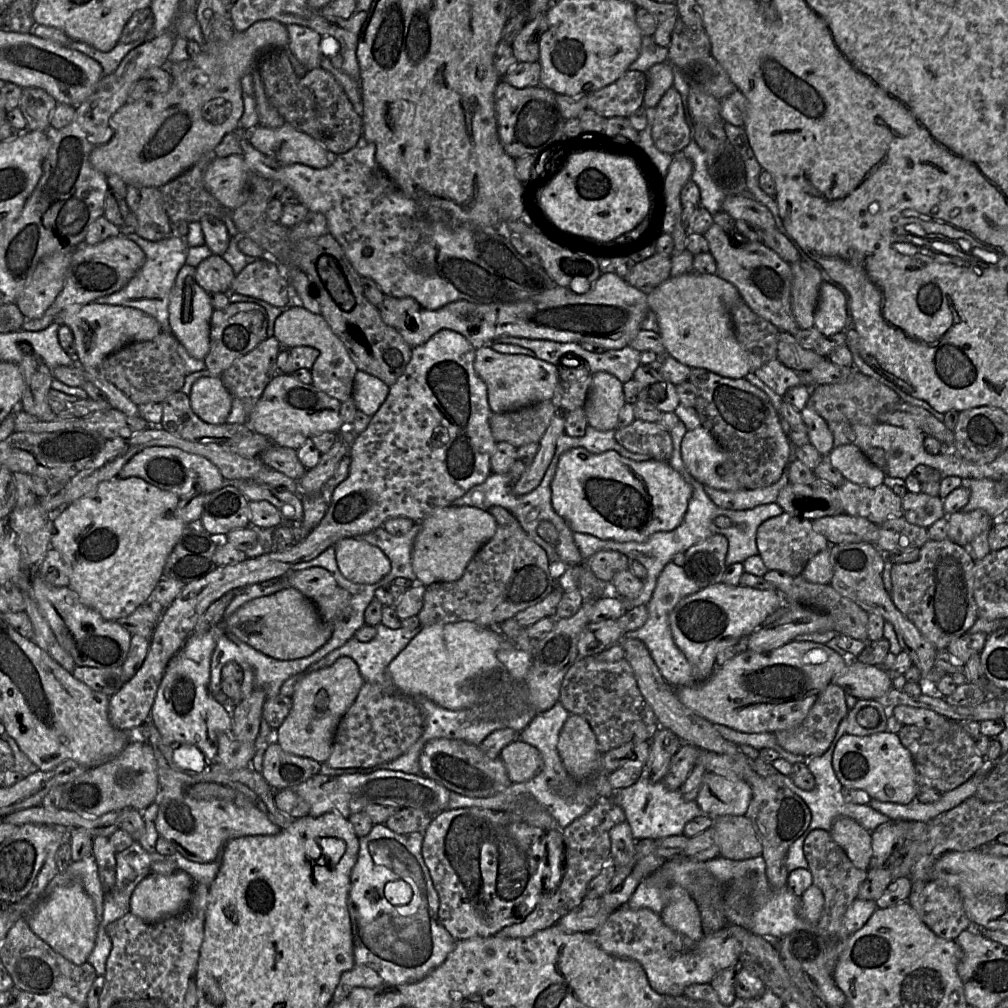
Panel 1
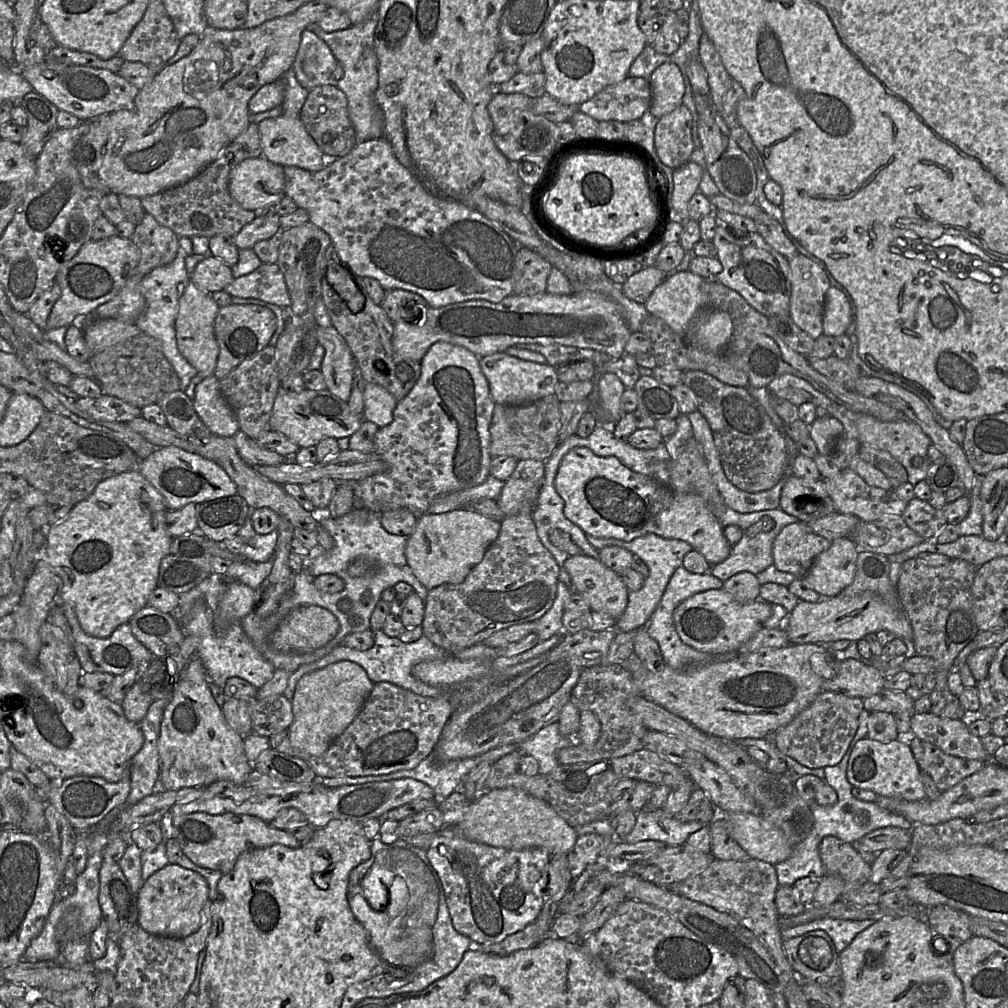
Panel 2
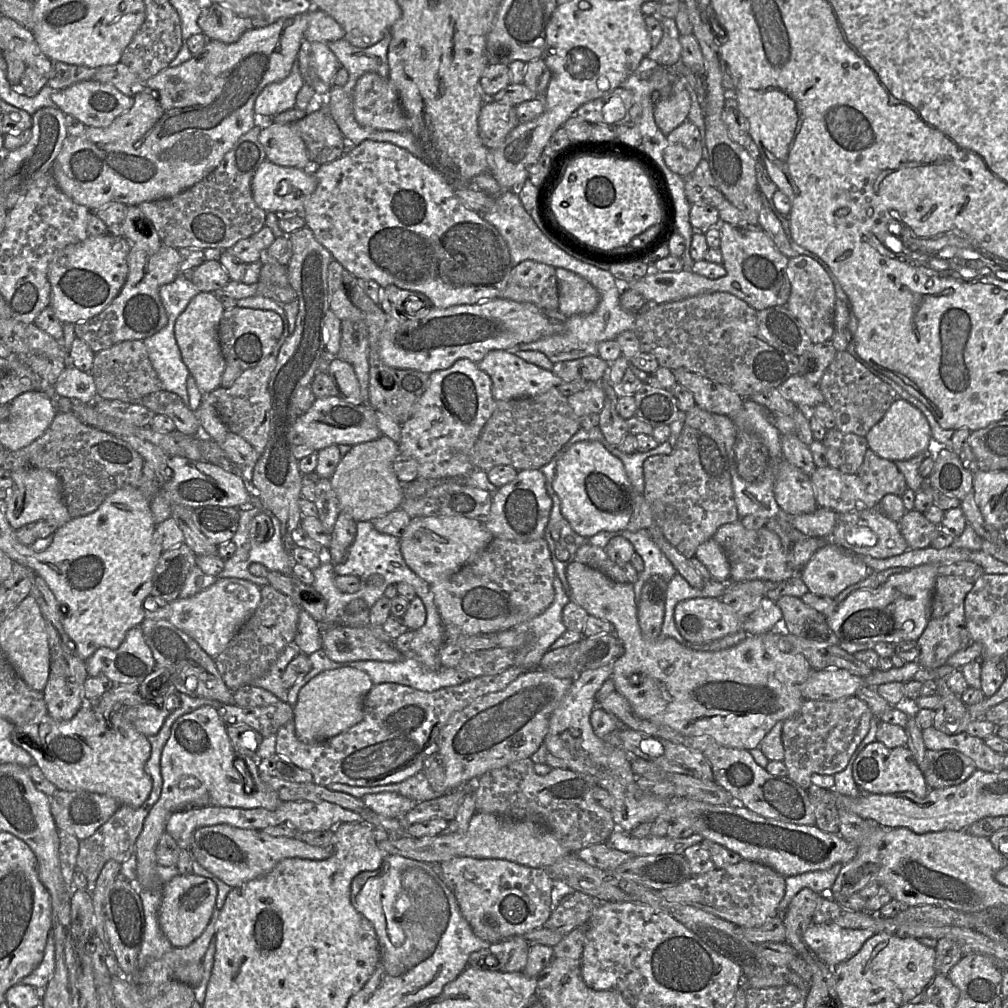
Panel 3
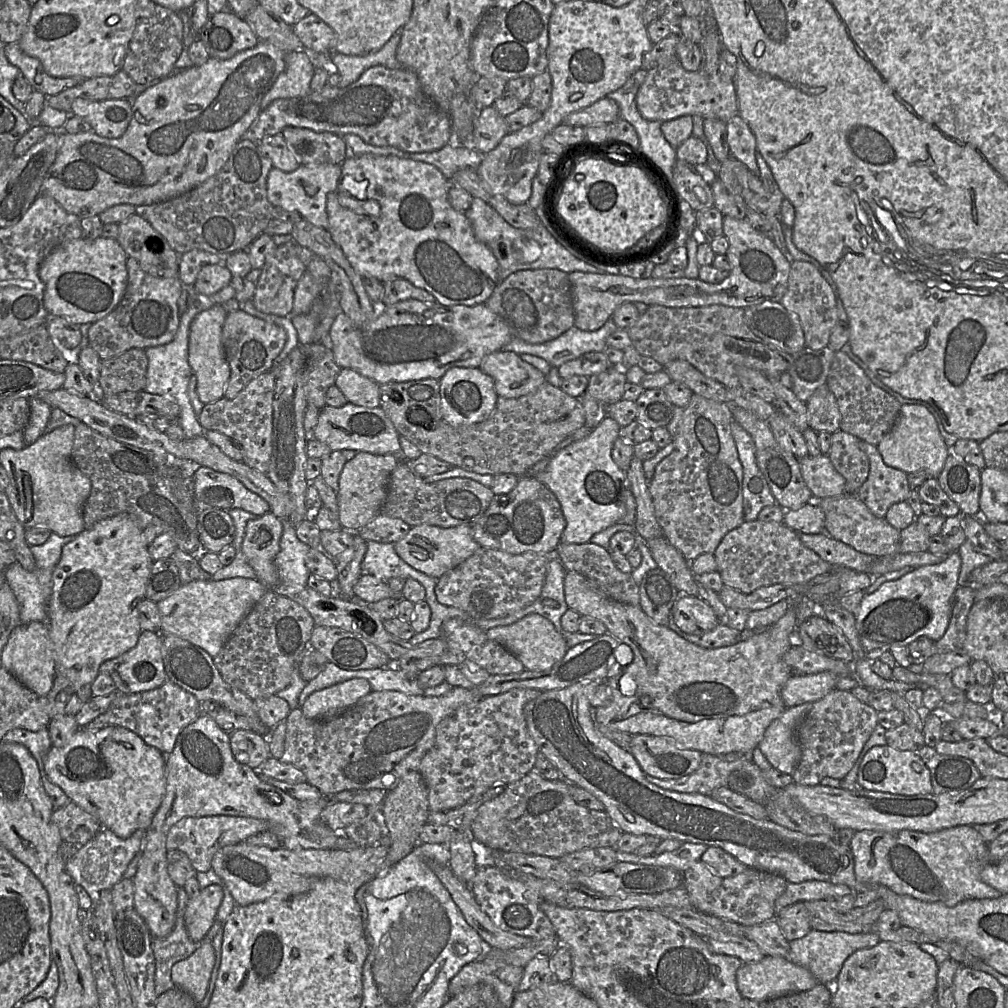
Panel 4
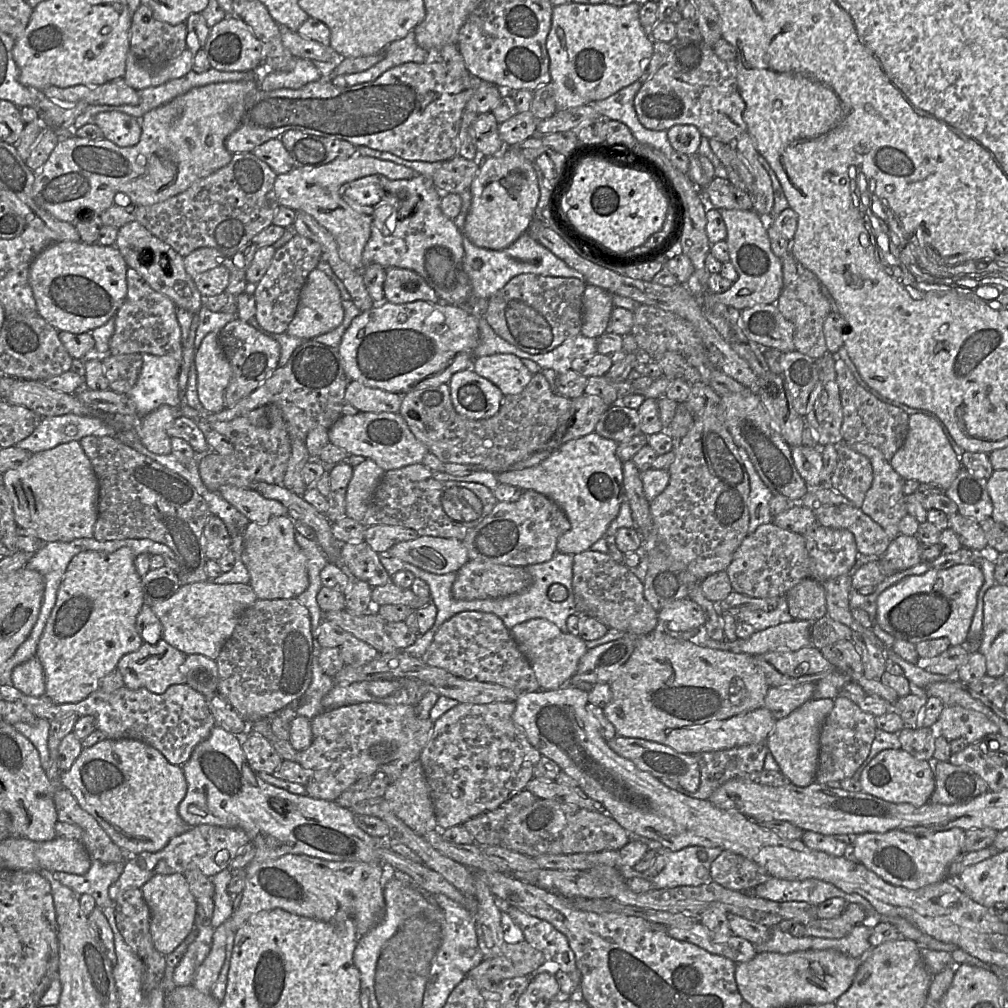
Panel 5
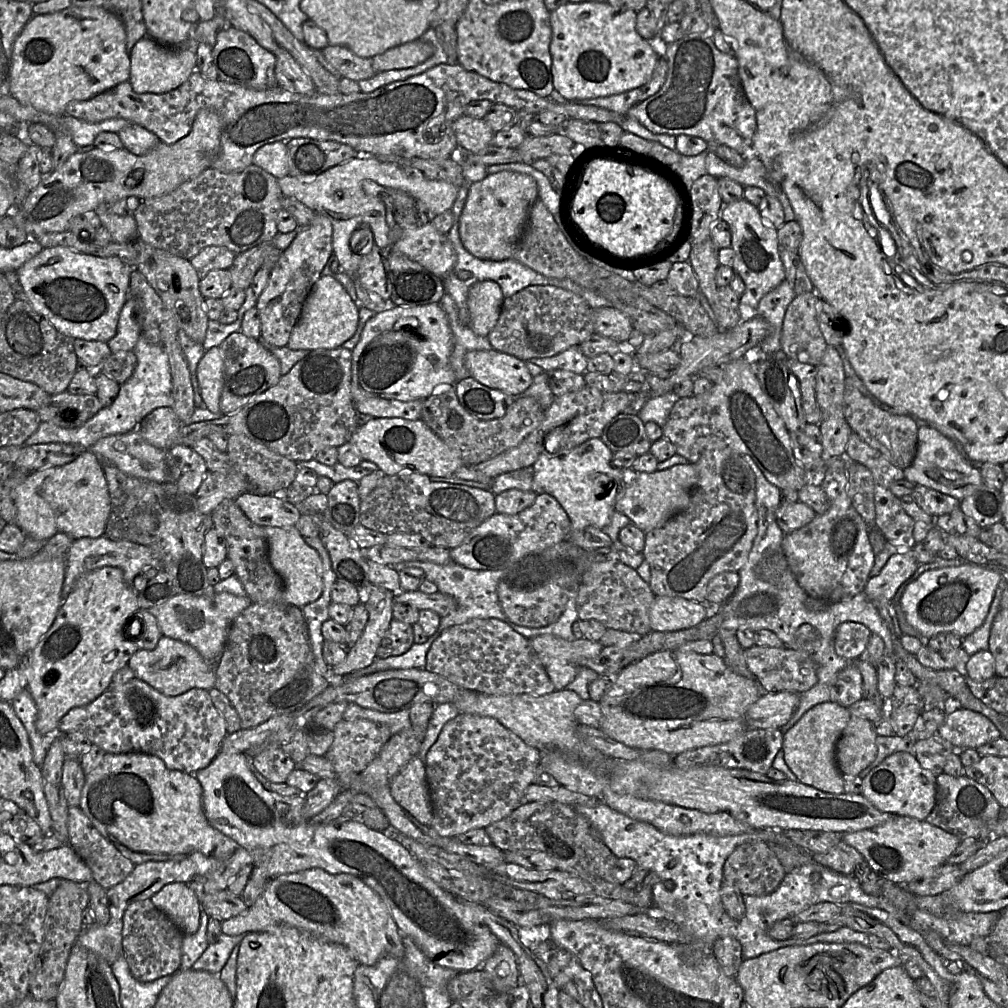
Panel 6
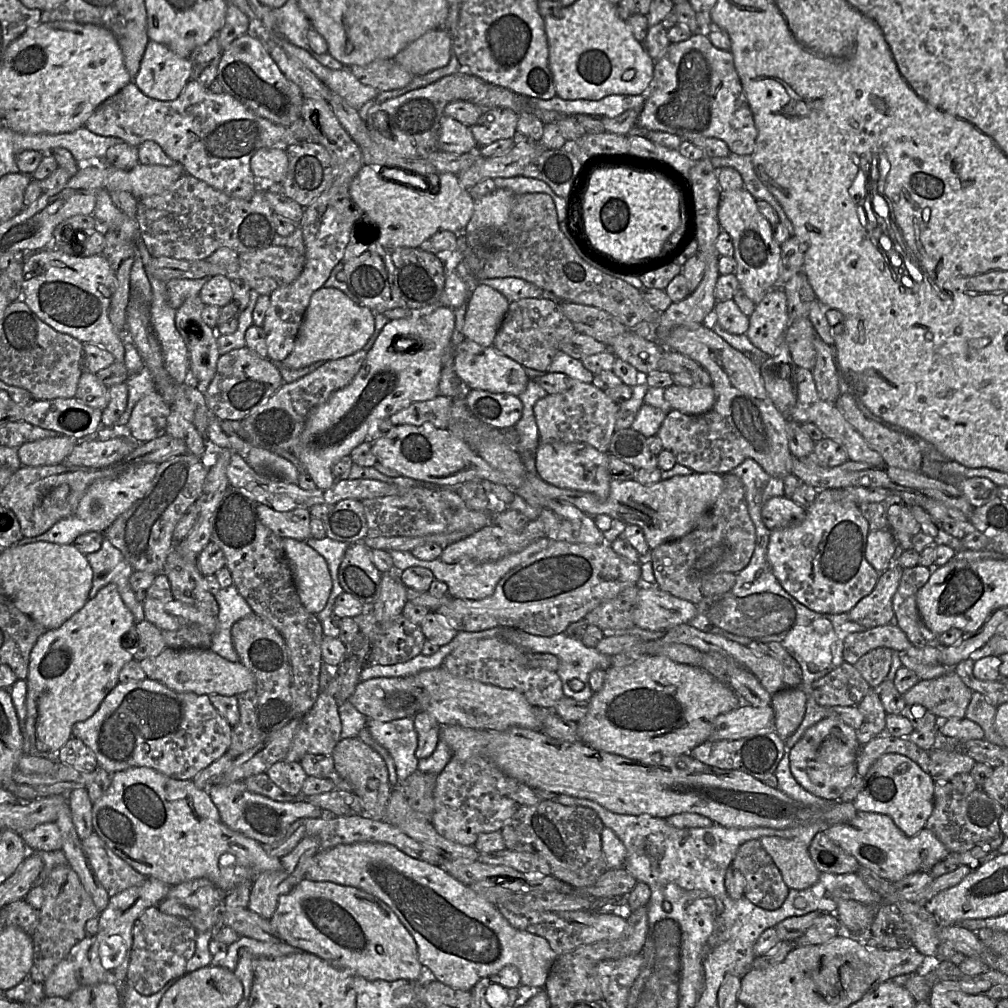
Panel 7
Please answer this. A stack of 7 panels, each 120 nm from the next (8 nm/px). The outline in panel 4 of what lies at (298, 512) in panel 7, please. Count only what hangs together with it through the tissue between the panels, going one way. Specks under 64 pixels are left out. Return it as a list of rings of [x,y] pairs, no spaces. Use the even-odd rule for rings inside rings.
[[[205,466],[196,470],[193,488],[198,506],[224,510],[240,508],[258,516],[270,511],[268,502],[246,488],[238,479]]]

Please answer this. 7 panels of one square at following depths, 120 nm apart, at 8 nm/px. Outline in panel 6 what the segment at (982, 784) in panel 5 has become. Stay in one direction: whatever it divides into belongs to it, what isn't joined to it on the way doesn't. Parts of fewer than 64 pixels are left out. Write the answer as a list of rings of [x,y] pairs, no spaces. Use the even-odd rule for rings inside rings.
[[[945,772],[936,778],[935,805],[925,821],[957,836],[961,841],[967,838],[989,840],[994,836],[1002,807],[983,785],[967,775],[954,777]]]

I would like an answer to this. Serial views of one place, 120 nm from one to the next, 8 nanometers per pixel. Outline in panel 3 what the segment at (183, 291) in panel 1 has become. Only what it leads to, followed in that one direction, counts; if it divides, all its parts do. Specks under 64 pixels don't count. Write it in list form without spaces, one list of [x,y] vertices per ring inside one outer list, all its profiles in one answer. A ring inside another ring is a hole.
[[[199,292],[179,315],[174,326],[175,338],[182,360],[201,393],[209,394],[221,386],[225,359],[219,342],[219,324],[224,307],[214,293]]]

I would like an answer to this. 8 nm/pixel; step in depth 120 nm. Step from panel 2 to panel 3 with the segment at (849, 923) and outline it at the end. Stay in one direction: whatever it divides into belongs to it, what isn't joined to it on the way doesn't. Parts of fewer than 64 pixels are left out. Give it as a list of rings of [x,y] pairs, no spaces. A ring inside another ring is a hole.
[[[811,924],[802,933],[802,939],[816,958],[828,968],[853,957],[874,935],[870,929],[848,929],[835,924]]]

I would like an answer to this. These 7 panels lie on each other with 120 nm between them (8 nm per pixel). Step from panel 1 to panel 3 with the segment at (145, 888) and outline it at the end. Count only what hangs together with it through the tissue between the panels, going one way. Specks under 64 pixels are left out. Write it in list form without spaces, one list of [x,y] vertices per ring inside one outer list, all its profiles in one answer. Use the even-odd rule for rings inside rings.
[[[177,875],[163,884],[158,922],[173,947],[186,947],[201,936],[215,909],[216,897],[216,884],[208,878],[197,875]]]

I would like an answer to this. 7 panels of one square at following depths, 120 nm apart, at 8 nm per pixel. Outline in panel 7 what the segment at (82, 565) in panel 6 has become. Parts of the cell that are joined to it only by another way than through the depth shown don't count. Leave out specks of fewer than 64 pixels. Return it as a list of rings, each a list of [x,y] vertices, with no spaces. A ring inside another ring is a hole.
[[[107,538],[103,539],[101,548],[86,555],[93,571],[92,587],[89,598],[97,595],[99,590],[109,583],[117,586],[125,605],[132,612],[135,621],[145,620],[144,606],[136,598],[136,593],[130,585],[130,576],[134,569],[125,559],[122,552]]]

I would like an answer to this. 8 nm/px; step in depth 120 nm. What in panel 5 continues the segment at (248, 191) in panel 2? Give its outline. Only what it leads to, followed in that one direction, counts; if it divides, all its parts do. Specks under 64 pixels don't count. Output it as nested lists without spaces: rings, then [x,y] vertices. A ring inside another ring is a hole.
[[[354,155],[347,159],[335,159],[321,166],[294,168],[289,173],[279,174],[275,178],[274,191],[279,205],[305,212],[325,227],[336,240],[340,257],[353,269],[363,271],[362,253],[371,234],[372,219],[361,210],[362,205],[367,206],[356,195],[361,192],[349,184],[371,175],[401,180],[413,178],[417,173],[390,161]],[[349,189],[353,189],[356,194],[349,194]],[[344,192],[350,199],[360,200],[361,203],[351,202]]]

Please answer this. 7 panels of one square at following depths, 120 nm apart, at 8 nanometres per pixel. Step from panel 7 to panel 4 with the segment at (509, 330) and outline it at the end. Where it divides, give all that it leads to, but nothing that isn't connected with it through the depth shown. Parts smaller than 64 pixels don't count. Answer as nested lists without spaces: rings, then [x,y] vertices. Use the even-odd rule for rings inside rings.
[[[557,269],[521,270],[499,282],[484,303],[508,325],[513,338],[541,344],[574,326],[575,312],[569,275]]]

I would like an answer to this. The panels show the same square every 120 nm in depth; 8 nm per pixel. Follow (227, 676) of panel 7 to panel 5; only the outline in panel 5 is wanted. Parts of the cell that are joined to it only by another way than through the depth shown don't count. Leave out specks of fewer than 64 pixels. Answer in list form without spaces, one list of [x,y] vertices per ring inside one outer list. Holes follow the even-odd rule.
[[[161,638],[156,644],[143,642],[137,651],[125,654],[119,660],[116,670],[121,673],[125,687],[132,690],[146,688],[152,693],[162,694],[172,685],[186,683],[181,672],[185,658],[183,652]]]

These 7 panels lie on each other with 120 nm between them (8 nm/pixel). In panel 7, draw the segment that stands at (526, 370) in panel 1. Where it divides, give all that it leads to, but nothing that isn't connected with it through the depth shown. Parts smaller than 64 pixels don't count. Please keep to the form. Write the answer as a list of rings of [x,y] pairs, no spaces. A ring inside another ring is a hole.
[[[465,339],[454,348],[454,369],[457,376],[470,388],[492,393],[509,393],[519,396],[528,384],[524,367],[517,361],[497,351]]]

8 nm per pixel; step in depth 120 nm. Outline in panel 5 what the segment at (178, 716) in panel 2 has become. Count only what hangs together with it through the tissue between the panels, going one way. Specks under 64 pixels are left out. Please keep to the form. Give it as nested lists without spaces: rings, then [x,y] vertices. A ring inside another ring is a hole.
[[[215,726],[209,736],[201,741],[192,751],[190,758],[181,766],[186,782],[187,792],[183,800],[178,806],[178,813],[180,817],[190,826],[196,826],[201,824],[208,824],[213,826],[227,827],[227,828],[239,828],[242,829],[248,836],[249,841],[255,846],[256,853],[251,863],[261,863],[267,860],[272,860],[284,856],[286,854],[302,854],[315,858],[320,858],[328,861],[360,861],[366,863],[380,863],[383,868],[383,863],[379,862],[375,858],[375,849],[379,846],[387,846],[387,839],[375,838],[362,829],[360,829],[355,822],[355,814],[350,809],[344,808],[337,804],[336,801],[327,801],[322,799],[312,798],[307,795],[292,794],[282,788],[278,788],[271,784],[264,782],[259,776],[259,773],[254,772],[248,765],[246,758],[242,750],[242,737],[236,736],[230,732],[225,731],[221,727]],[[157,874],[140,889],[150,909],[150,933],[156,950],[164,956],[176,949],[193,929],[197,902],[183,874]]]

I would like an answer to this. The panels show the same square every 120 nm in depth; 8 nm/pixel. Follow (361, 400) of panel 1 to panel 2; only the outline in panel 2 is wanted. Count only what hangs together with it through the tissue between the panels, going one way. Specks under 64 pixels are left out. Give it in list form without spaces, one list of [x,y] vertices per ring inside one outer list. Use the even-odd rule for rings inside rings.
[[[366,383],[363,390],[364,420],[375,423],[379,428],[389,425],[397,400],[383,387]]]

